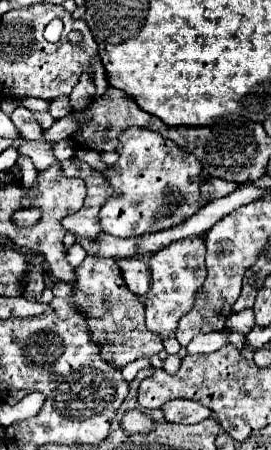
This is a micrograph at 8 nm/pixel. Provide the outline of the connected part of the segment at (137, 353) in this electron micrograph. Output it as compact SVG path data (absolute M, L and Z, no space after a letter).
M86 255L82 265L76 269L76 275L78 275L76 285L74 285L76 307L80 307L88 319L102 319L102 321L88 321L92 339L100 345L102 359L106 359L114 367L122 369L126 363L130 363L142 355L154 355L154 353L162 351L162 339L158 335L146 331L144 305L126 287L122 271L118 267L118 259Z

